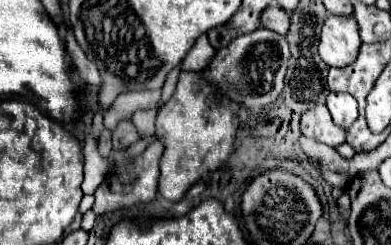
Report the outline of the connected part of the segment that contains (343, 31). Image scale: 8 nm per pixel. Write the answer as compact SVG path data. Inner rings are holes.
M327 17L319 37L319 55L329 67L345 67L359 53L359 33L355 17Z

